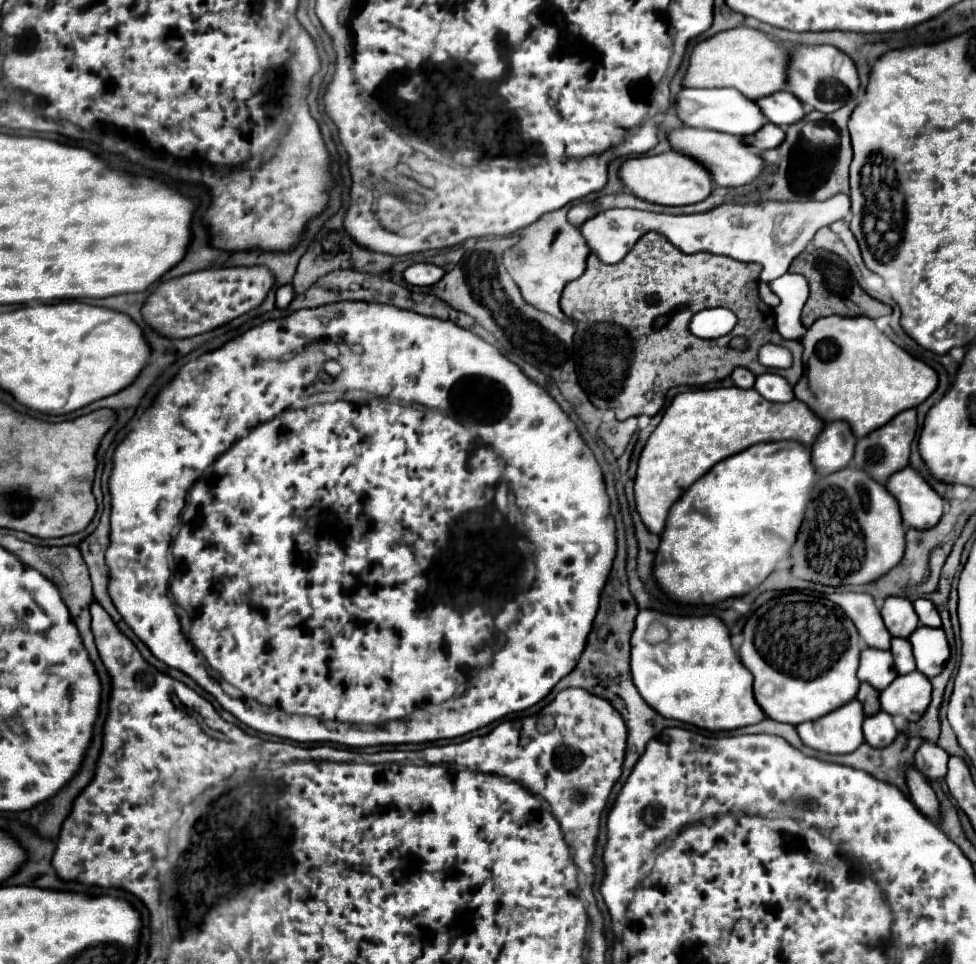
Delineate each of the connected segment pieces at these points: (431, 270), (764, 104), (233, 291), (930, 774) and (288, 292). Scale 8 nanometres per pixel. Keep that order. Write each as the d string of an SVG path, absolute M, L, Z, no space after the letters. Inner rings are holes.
M417 263L405 269L403 277L409 285L415 287L431 287L433 283L437 283L441 277L445 275L445 271L437 265L427 265L427 263Z
M779 91L765 99L757 99L757 105L761 107L767 121L771 121L773 125L779 125L779 127L799 123L807 115L803 103L789 91Z
M259 265L197 271L161 283L147 299L141 313L145 323L165 337L195 337L213 331L229 323L231 319L259 307L265 301L273 283L275 279L269 269Z
M925 741L919 751L915 753L915 767L927 777L927 779L945 779L949 755L941 751L935 743Z
M285 285L283 289L277 289L277 309L289 307L289 303L293 301L293 297L295 297L295 293L293 293L291 285Z

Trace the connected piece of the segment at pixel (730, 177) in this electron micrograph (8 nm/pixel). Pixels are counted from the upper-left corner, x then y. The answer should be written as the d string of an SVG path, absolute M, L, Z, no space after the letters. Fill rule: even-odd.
M685 127L685 129L671 131L669 141L671 141L673 149L679 149L685 155L701 159L701 163L711 171L717 187L749 185L761 175L761 171L765 167L765 161L761 159L761 155L755 153L755 151L749 151L749 145L745 143L745 139L737 137L737 135L725 135L725 133L719 133L719 131Z

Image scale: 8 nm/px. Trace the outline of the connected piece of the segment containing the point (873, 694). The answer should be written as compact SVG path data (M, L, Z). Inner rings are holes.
M861 683L859 693L857 693L857 699L861 701L865 715L875 715L881 709L879 707L879 691L873 689L869 683Z

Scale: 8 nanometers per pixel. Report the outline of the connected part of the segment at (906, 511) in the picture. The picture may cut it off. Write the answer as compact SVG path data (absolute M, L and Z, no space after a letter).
M911 467L893 473L887 483L887 491L897 499L901 519L909 529L923 531L939 523L945 499L941 499Z

